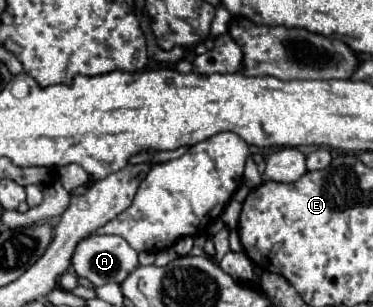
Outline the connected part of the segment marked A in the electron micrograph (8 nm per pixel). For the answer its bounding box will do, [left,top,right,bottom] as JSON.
[73,235,139,287]

